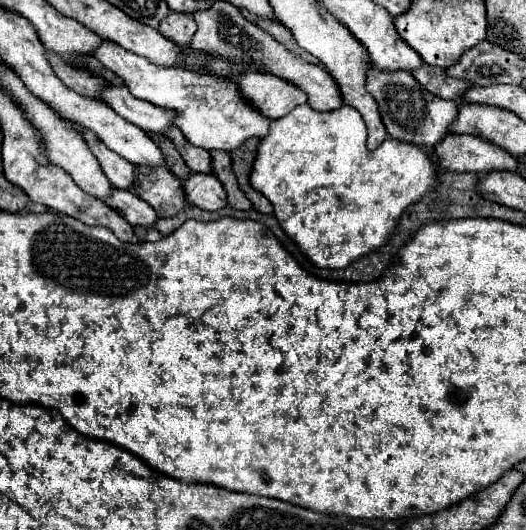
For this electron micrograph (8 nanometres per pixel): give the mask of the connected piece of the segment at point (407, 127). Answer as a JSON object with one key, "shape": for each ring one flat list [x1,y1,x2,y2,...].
{"shape":[[371,65,373,71,371,77,367,79,367,91,377,99,379,111,383,117,383,123,387,127,387,133,393,139,413,143,413,145,425,145,425,147,435,147,447,133,459,115,459,107,453,101,445,101,441,97,435,97,433,93,425,91,417,83,417,79,411,73,405,71,395,71,395,73,385,73,379,71,375,65]]}

